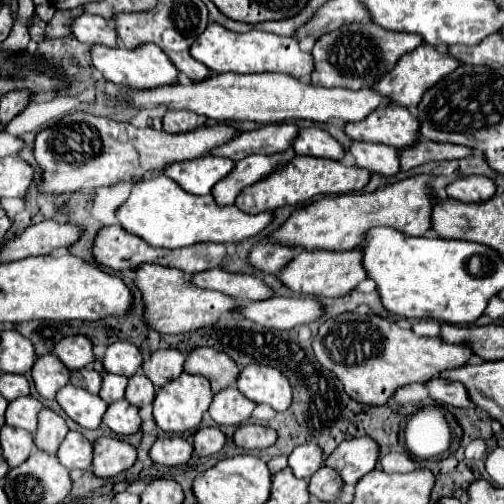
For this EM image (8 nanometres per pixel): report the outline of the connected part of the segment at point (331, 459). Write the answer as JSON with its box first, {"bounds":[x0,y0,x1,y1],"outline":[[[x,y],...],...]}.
{"bounds":[326,438,380,486],"outline":[[[372,438],[344,440],[328,458],[326,466],[336,470],[348,486],[356,486],[362,476],[372,472],[378,464],[380,446]]]}

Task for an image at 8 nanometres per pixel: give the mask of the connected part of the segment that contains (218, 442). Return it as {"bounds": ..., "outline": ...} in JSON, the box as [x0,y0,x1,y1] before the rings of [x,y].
{"bounds":[194,428,226,456],"outline":[[[200,428],[194,438],[196,456],[212,456],[220,452],[226,444],[226,436],[220,428]]]}

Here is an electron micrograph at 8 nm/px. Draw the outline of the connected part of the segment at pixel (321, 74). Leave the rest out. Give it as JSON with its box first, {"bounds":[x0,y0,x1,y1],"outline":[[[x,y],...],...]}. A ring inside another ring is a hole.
{"bounds":[310,22,422,90],"outline":[[[358,22],[348,24],[344,28],[338,28],[336,32],[330,32],[322,36],[312,50],[314,56],[314,72],[310,74],[310,82],[316,86],[340,86],[348,90],[362,90],[376,84],[390,68],[396,64],[396,60],[412,52],[422,44],[422,38],[416,34],[406,32],[388,32],[376,24],[370,22]]]}

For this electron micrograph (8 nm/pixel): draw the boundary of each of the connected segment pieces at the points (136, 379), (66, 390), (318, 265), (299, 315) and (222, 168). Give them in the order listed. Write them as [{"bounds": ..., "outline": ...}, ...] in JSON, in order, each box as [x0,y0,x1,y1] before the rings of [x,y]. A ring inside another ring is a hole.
[{"bounds":[126,372,156,408],"outline":[[[142,372],[134,374],[134,376],[128,380],[126,400],[128,400],[130,404],[134,404],[136,408],[142,408],[142,406],[146,406],[146,404],[152,404],[154,396],[156,396],[156,388],[154,388],[154,384],[152,384]]]},{"bounds":[56,384,108,430],"outline":[[[72,384],[64,386],[56,394],[56,400],[74,422],[78,422],[82,428],[90,428],[90,430],[94,430],[102,424],[104,410],[108,408],[108,404],[104,404],[104,400],[100,400],[100,396],[84,392],[82,388],[76,388]]]},{"bounds":[278,250,366,296],"outline":[[[302,250],[282,268],[282,272],[278,272],[278,280],[286,288],[290,288],[298,294],[344,296],[366,278],[366,270],[364,270],[360,258],[362,258],[360,250],[348,250],[348,252],[324,252],[324,250],[308,252],[308,250]]]},{"bounds":[236,298,322,330],"outline":[[[268,298],[264,302],[248,302],[236,308],[236,312],[256,324],[276,330],[290,330],[318,320],[322,316],[322,306],[312,298]]]},{"bounds":[162,156,234,194],"outline":[[[202,156],[196,160],[184,160],[180,164],[168,164],[162,174],[170,176],[188,194],[210,194],[212,186],[222,180],[234,168],[232,160],[218,156]]]}]

